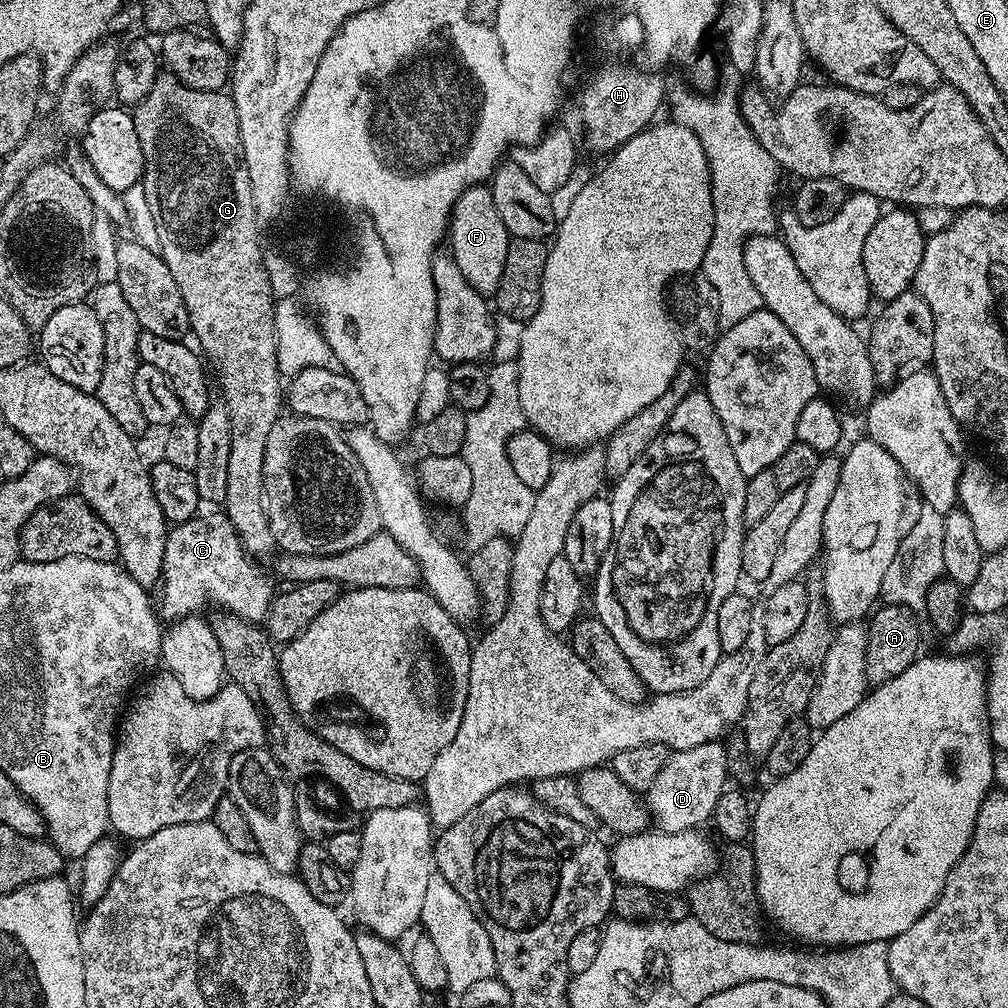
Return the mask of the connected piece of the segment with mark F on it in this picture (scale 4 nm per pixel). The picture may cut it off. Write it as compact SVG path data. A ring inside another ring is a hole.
M487 183L471 184L454 202L452 218L448 222L446 244L449 244L453 262L462 270L462 278L478 290L485 298L495 297L498 282L502 280L502 266L505 265L506 250L510 237L498 210L494 210L494 198Z

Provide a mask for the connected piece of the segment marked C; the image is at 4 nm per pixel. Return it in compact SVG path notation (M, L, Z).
M223 514L197 515L196 519L175 525L169 531L162 558L162 574L158 585L158 612L168 622L199 613L208 600L220 610L234 613L238 618L263 621L272 603L274 589L257 561L245 552L234 526Z

